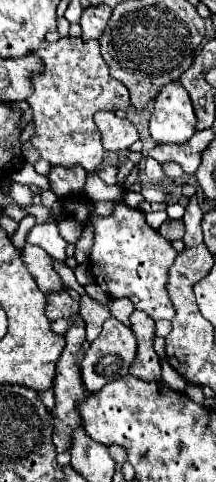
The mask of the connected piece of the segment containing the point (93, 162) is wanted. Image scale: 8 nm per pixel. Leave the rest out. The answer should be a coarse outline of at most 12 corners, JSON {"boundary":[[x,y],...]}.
{"boundary":[[98,41],[42,43],[32,145],[50,165],[104,161],[98,111],[126,110]]}

